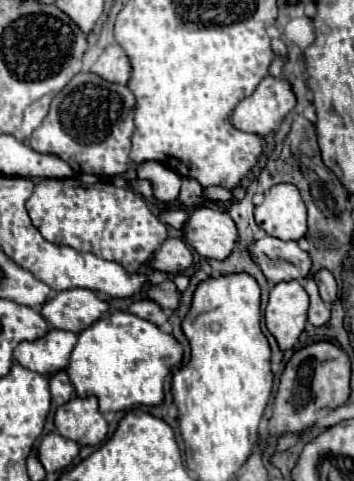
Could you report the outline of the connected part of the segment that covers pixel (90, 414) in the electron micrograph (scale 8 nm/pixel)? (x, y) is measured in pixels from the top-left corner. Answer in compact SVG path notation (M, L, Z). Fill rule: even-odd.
M94 396L72 398L70 402L58 406L54 414L54 424L58 434L78 444L98 446L108 434L108 424L100 414L98 400Z

